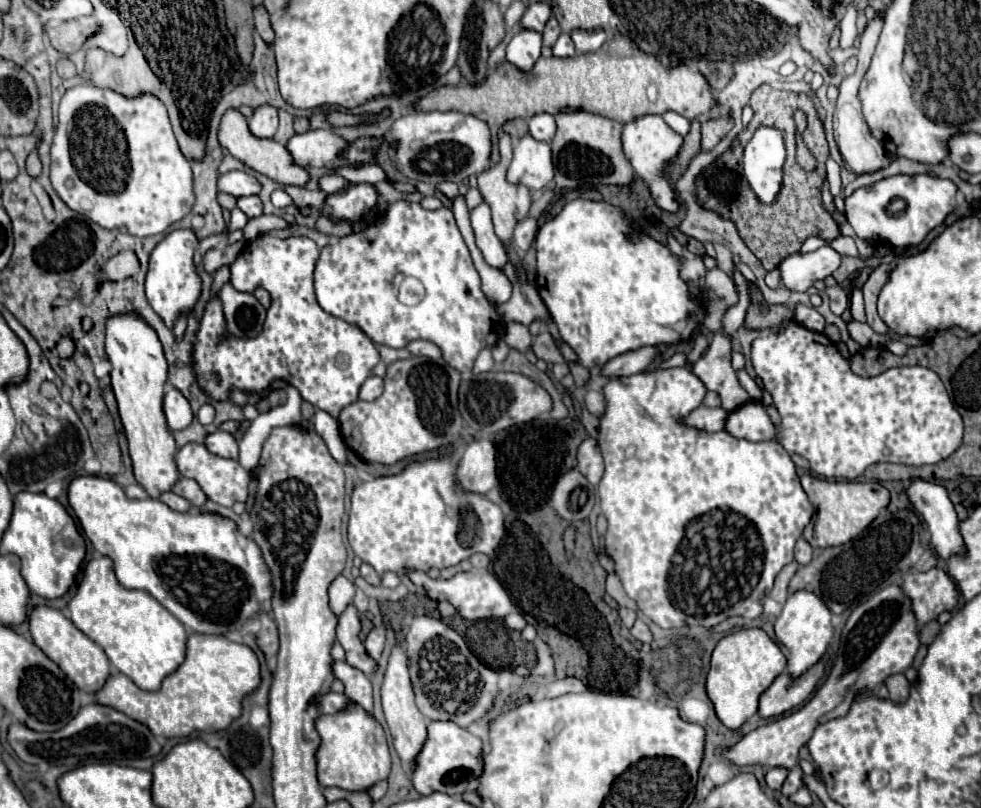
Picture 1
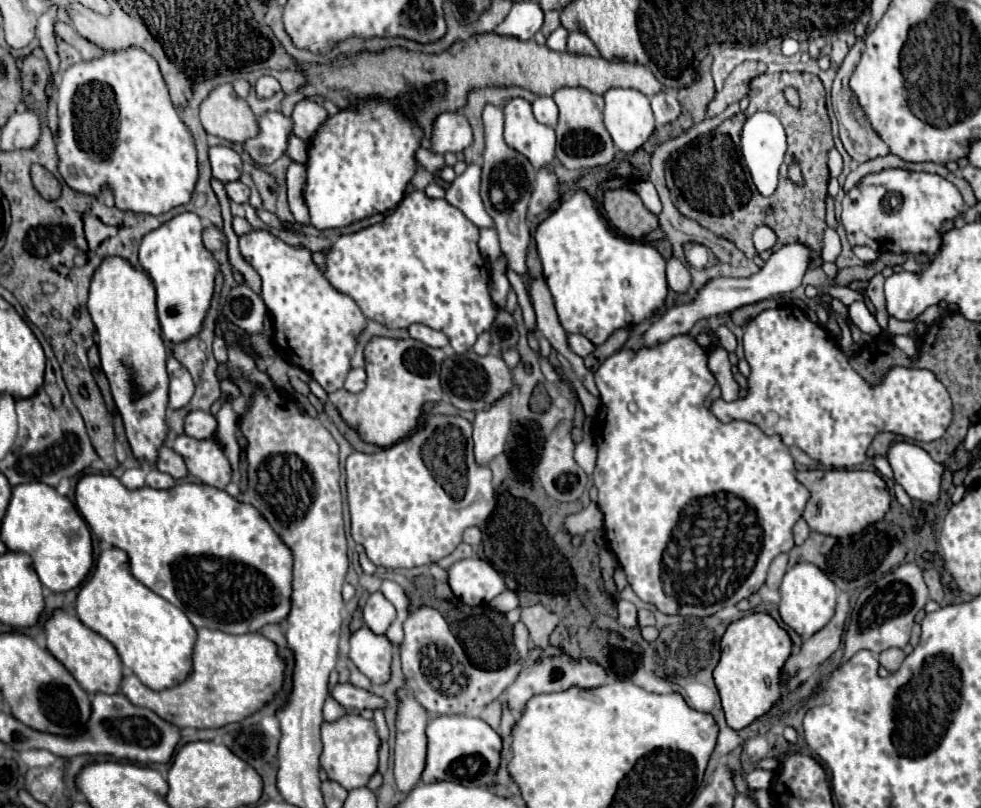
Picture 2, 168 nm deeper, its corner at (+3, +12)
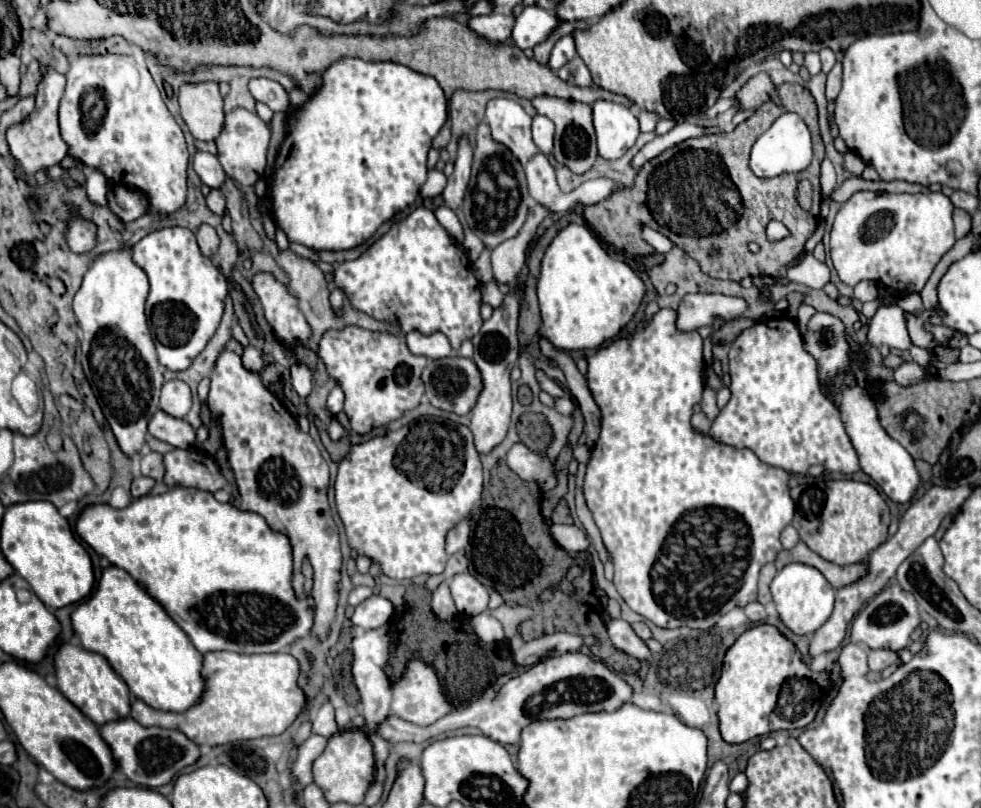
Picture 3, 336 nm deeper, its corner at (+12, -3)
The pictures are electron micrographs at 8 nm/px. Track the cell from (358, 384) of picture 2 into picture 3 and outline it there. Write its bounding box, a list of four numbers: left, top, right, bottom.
[327,386,345,414]

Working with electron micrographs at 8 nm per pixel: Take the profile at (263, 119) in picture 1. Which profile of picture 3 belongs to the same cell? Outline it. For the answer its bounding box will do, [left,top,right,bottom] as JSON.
[249,78,289,112]

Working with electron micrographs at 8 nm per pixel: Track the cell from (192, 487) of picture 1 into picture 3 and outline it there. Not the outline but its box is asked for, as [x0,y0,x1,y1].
[141,452,165,482]

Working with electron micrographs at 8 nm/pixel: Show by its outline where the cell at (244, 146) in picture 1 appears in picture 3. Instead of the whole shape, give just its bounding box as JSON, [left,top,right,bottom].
[179,82,225,140]

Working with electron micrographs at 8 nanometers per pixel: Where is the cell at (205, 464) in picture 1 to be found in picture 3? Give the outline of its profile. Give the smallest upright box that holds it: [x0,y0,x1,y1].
[165,448,227,494]

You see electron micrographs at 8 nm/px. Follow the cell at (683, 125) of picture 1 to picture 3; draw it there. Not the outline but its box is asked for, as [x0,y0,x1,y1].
[639,112,661,132]

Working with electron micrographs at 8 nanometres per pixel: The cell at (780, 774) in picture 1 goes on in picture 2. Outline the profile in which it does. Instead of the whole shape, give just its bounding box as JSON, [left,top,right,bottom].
[744,769,772,789]

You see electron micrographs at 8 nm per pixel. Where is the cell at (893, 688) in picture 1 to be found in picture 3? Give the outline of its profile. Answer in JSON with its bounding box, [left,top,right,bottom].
[869,650,897,672]

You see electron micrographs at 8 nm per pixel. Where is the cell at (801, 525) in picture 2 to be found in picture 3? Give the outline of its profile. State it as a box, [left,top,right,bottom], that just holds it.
[781,526,799,550]

